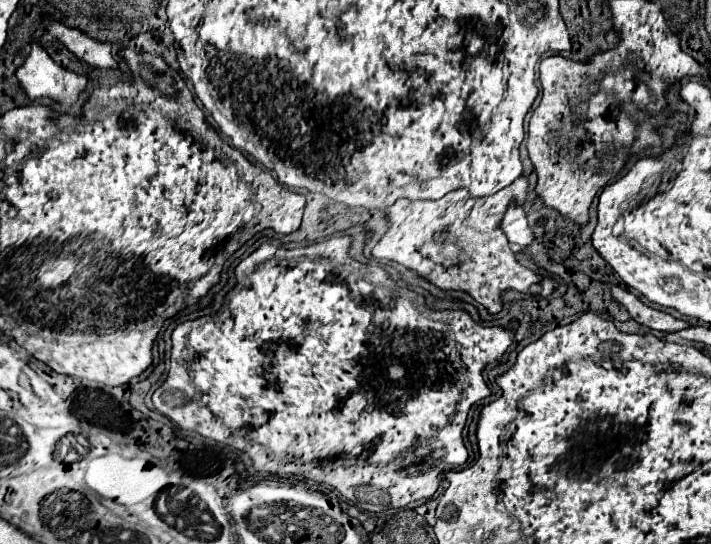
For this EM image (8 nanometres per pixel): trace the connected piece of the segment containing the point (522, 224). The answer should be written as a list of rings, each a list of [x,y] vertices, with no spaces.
[[[510,206],[500,228],[504,230],[504,234],[508,236],[508,240],[520,248],[524,246],[530,246],[534,242],[534,232],[530,230],[528,226],[528,220],[526,220],[526,214],[522,208],[518,206]]]

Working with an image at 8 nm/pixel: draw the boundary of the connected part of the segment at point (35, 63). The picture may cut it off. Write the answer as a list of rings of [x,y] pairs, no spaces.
[[[32,42],[32,52],[26,58],[24,66],[18,68],[16,78],[20,80],[22,88],[26,90],[28,98],[52,98],[60,104],[74,104],[78,94],[86,88],[88,78],[78,76],[70,70],[58,66],[48,52]]]

